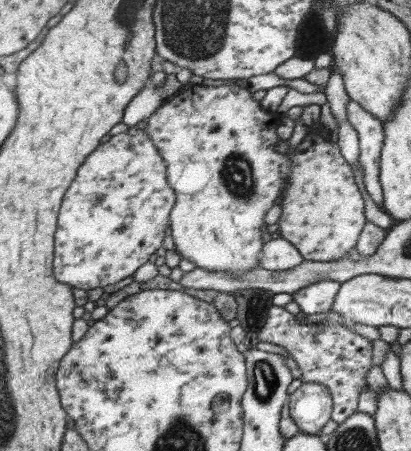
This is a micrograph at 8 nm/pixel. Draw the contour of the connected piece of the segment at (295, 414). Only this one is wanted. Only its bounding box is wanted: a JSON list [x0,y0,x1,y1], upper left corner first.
[290,383,333,435]

